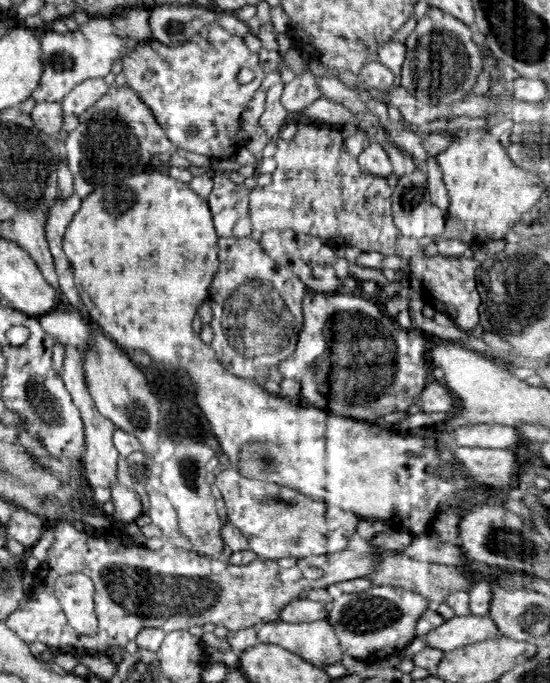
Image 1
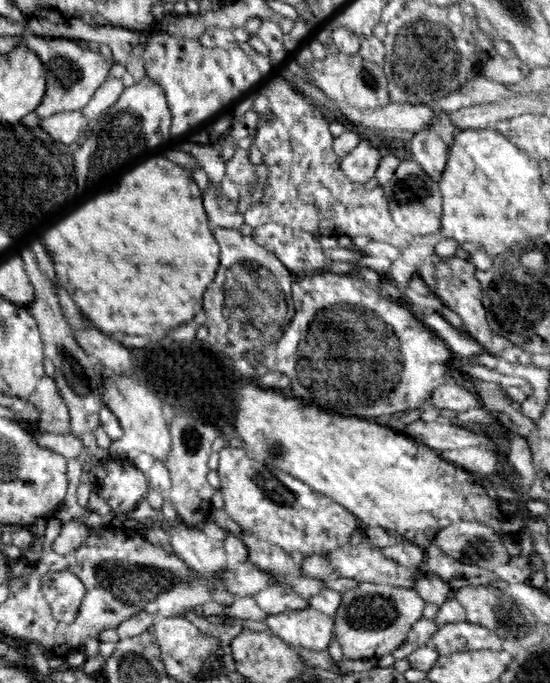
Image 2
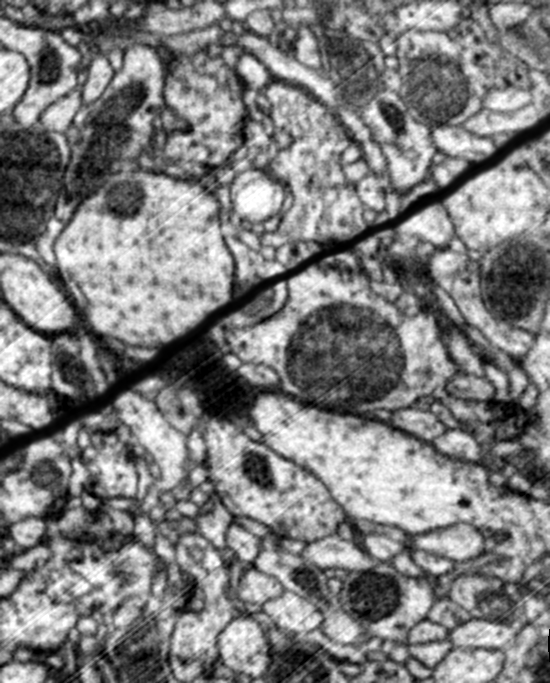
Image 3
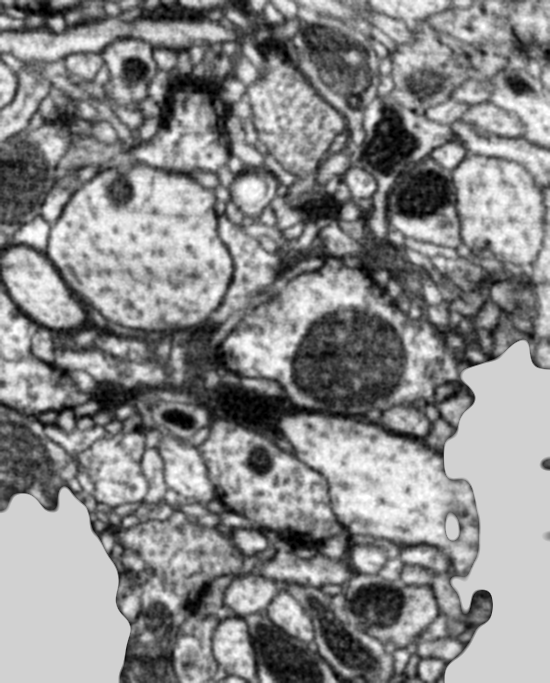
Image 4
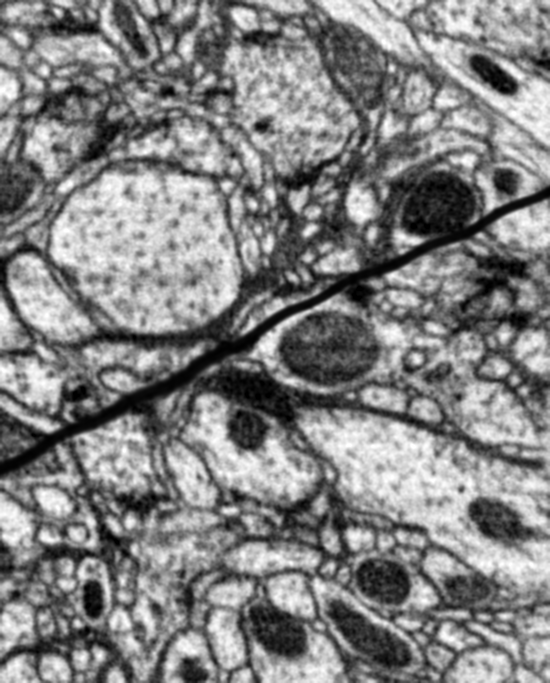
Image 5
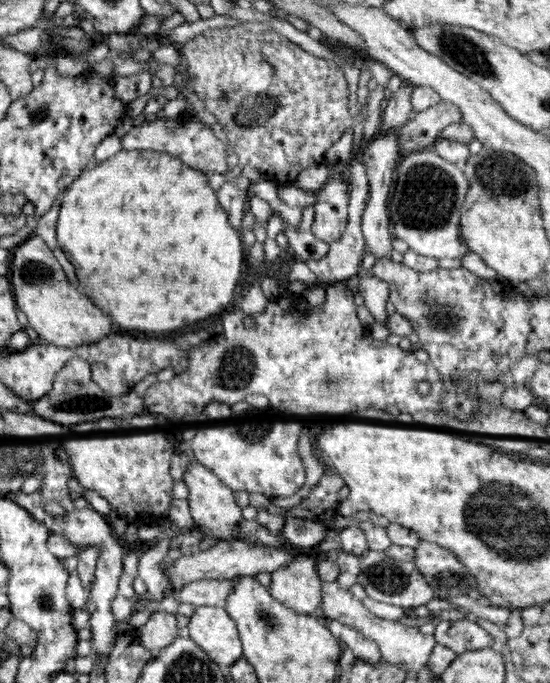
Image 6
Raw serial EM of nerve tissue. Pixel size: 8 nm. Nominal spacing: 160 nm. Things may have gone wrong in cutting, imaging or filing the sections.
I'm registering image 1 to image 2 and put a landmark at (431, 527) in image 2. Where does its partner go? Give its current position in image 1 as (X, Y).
(438, 522)

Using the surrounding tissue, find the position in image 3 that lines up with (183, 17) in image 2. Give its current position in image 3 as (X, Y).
(176, 13)

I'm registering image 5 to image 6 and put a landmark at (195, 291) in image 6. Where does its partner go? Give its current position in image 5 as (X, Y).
(202, 288)

